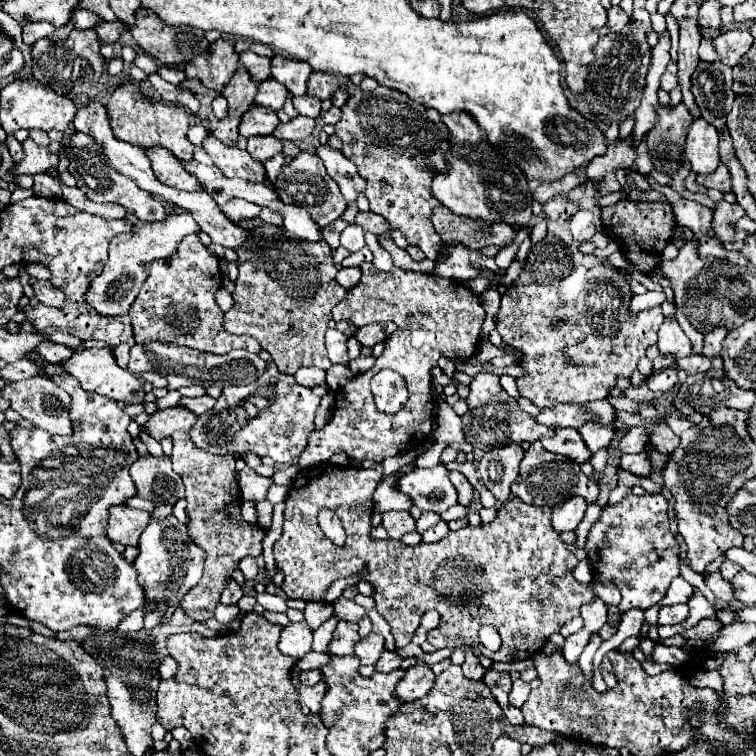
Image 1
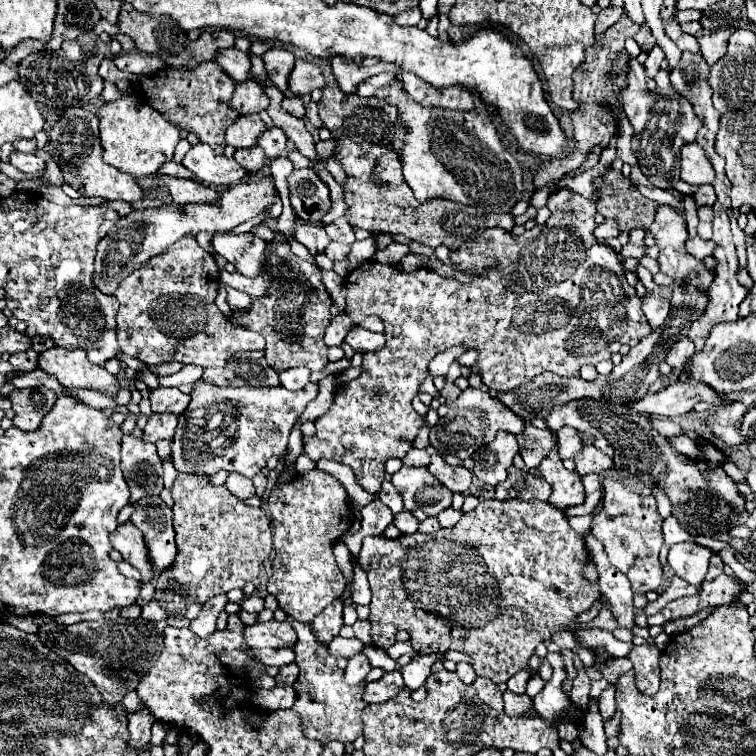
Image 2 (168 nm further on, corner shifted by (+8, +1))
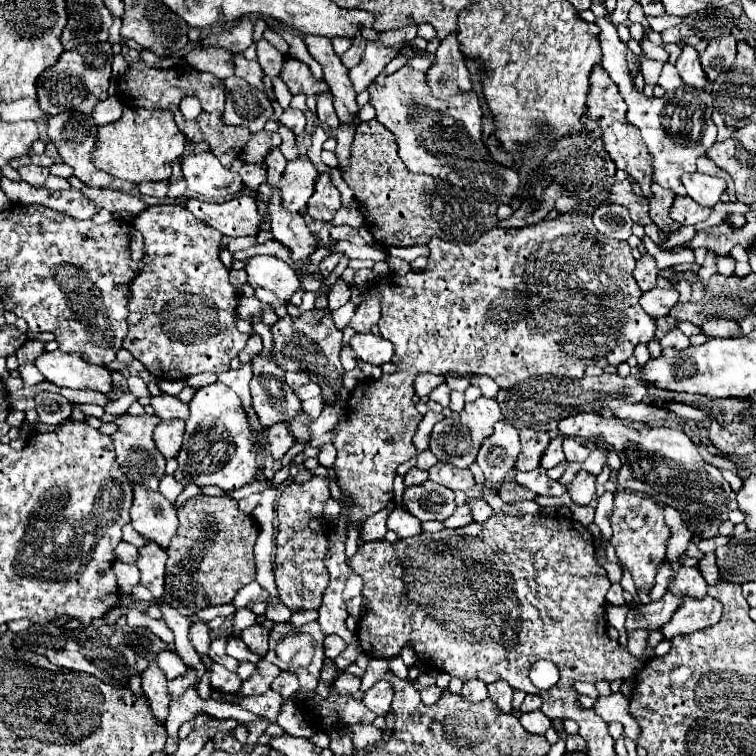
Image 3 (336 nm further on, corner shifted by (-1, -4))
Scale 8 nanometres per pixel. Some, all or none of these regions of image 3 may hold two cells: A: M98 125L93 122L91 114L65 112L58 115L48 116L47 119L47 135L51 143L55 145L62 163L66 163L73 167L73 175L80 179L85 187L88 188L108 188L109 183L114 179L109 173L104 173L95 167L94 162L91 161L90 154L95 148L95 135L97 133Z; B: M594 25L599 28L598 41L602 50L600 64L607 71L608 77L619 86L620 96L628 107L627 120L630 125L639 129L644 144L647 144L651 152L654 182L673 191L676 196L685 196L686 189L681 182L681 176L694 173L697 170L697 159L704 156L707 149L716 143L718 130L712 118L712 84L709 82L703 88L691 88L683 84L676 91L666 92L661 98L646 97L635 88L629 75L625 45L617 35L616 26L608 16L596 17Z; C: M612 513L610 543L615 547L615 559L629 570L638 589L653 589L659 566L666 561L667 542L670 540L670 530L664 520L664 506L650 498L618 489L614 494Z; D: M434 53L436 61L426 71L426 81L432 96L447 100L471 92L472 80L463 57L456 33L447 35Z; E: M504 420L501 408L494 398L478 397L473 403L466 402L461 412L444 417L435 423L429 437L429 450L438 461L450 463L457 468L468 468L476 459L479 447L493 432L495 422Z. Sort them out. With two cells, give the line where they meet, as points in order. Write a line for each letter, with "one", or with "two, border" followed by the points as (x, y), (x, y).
A: one
B: one
C: one
D: one
E: one

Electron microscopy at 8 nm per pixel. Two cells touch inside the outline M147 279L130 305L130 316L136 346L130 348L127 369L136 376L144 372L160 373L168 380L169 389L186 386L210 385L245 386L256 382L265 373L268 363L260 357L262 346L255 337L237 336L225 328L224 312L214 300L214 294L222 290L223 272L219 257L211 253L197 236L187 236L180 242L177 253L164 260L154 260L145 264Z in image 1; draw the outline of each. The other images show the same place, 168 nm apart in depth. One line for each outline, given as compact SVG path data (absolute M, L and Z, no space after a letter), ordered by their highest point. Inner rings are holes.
M185 237L174 256L145 264L145 271L147 279L127 311L136 345L158 342L215 355L225 355L232 350L255 354L262 351L255 337L237 336L225 328L224 312L214 300L214 294L222 290L224 274L219 257L211 253L199 237Z
M153 342L145 346L136 345L130 348L130 359L127 369L136 376L144 372L154 371L160 373L168 380L169 389L178 389L186 386L210 385L226 388L227 386L245 386L256 382L265 373L268 363L259 354L250 353L246 350L232 350L225 355L215 355L197 351L192 348L176 347L172 344L159 344Z

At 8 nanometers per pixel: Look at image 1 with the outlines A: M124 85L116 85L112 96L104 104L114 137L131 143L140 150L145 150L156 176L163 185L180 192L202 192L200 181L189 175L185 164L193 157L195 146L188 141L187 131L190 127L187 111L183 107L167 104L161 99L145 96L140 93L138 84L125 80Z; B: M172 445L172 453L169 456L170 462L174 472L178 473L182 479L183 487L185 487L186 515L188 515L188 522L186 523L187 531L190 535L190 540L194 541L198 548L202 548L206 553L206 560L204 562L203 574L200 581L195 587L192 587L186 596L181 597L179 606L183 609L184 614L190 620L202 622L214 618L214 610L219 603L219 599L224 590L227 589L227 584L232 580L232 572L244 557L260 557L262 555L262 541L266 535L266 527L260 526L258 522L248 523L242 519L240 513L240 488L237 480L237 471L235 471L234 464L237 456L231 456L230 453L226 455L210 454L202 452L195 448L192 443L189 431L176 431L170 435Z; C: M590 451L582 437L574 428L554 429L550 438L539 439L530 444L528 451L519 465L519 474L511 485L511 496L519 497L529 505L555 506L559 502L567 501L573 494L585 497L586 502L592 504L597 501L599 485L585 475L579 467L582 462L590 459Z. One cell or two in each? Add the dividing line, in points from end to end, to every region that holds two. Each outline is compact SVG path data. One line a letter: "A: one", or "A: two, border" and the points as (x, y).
A: two, border (145, 150), (152, 147), (164, 148), (184, 164)
B: one
C: two, border (539, 441), (547, 451), (565, 456), (578, 464)

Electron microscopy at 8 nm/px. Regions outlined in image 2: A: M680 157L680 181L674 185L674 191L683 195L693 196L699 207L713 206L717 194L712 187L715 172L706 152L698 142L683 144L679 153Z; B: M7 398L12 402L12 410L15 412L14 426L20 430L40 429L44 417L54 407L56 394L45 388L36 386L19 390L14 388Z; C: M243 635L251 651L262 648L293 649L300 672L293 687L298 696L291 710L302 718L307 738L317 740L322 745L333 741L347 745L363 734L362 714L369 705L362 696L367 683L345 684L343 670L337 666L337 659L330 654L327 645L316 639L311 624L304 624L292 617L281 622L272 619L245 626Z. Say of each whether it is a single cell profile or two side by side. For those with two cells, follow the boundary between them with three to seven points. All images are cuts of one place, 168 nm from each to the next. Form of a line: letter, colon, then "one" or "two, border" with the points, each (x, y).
A: two, border (680, 179), (695, 184), (711, 183)
B: one
C: two, border (286, 621), (294, 631), (296, 641), (293, 649)

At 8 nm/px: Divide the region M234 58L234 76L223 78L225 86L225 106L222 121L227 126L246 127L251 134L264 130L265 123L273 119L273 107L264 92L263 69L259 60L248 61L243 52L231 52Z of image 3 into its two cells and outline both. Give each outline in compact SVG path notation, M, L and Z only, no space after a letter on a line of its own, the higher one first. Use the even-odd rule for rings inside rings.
M231 52L231 56L234 58L234 76L244 79L251 87L264 92L264 83L262 82L264 73L259 66L259 60L248 61L243 52Z
M240 77L223 78L222 82L225 86L223 123L246 127L251 134L264 130L265 123L274 115L266 93L251 87Z

